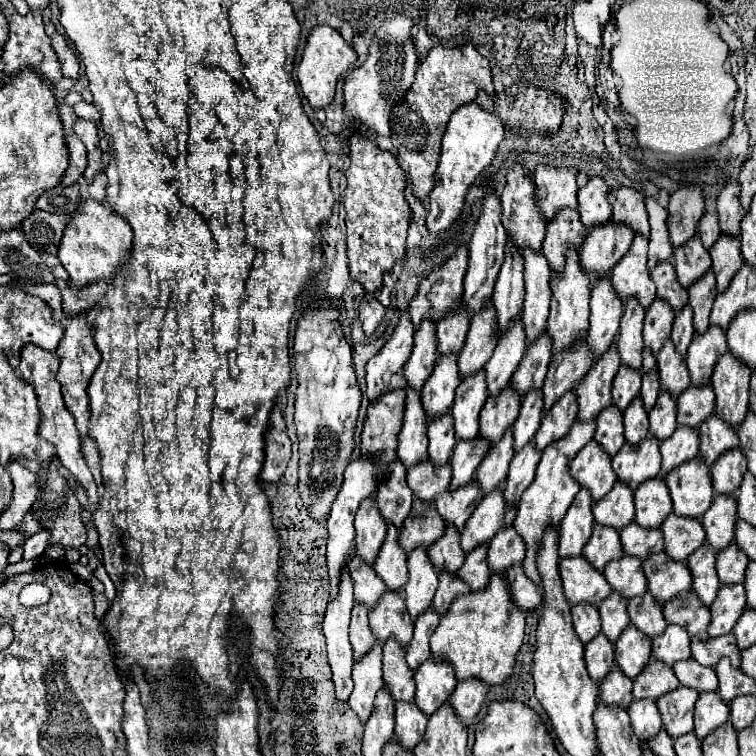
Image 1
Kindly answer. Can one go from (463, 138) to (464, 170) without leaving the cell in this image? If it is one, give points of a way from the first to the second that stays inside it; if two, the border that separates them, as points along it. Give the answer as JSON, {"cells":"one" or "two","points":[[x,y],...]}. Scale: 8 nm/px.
{"cells":"one","points":[[462,154]]}

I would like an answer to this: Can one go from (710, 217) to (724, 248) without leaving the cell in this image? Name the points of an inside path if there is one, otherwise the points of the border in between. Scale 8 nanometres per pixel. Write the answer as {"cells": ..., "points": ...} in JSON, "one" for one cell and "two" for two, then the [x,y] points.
{"cells":"two","points":[[709,250],[717,242],[717,239],[720,239],[722,237],[722,235]]}

